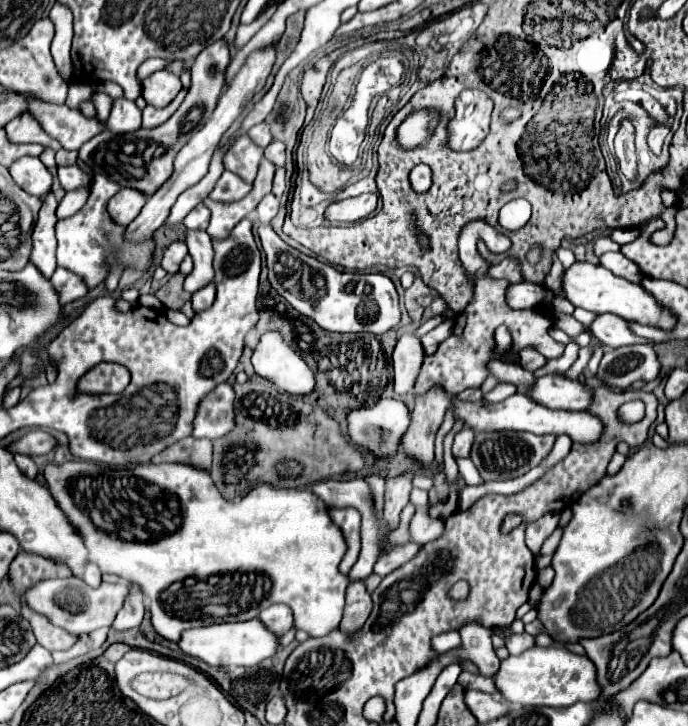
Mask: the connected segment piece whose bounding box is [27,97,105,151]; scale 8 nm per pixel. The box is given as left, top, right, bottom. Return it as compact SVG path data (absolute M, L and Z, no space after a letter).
M27 97L27 103L29 113L43 125L45 133L57 139L67 151L77 151L85 141L105 129L97 119L87 119L79 109L51 105L37 97Z

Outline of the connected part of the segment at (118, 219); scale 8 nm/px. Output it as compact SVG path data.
M121 189L117 195L111 197L107 211L111 215L111 219L117 225L129 225L141 211L141 207L145 205L145 195L137 193L135 189Z

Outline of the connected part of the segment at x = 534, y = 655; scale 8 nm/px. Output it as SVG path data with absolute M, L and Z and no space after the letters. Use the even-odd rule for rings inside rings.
M563 645L533 647L517 657L509 657L501 663L495 675L497 689L505 703L519 703L531 707L571 707L577 701L595 701L601 695L597 681L597 669L587 655L575 655Z

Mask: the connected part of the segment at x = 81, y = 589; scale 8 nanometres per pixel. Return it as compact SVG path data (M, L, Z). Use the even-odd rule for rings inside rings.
M69 577L69 579L37 581L37 585L25 591L23 601L35 613L47 617L53 625L65 629L71 635L79 635L79 633L91 633L99 627L109 627L115 621L115 615L121 609L125 595L127 595L125 583L117 583L117 585L103 583L99 589L93 589L83 581L79 581L77 577Z

